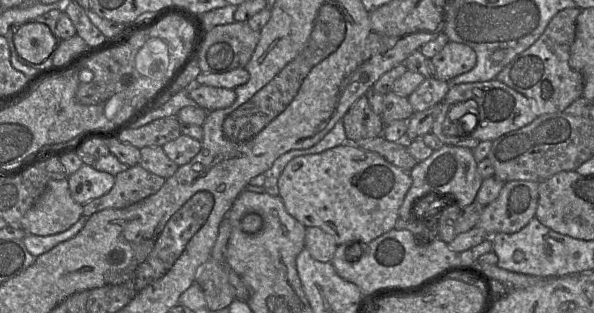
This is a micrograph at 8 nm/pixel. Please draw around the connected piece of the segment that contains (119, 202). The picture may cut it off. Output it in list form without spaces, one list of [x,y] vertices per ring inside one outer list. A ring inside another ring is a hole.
[[[139,164],[129,167],[115,176],[114,185],[108,193],[83,205],[82,216],[89,218],[104,209],[121,209],[135,204],[158,192],[165,180]]]

